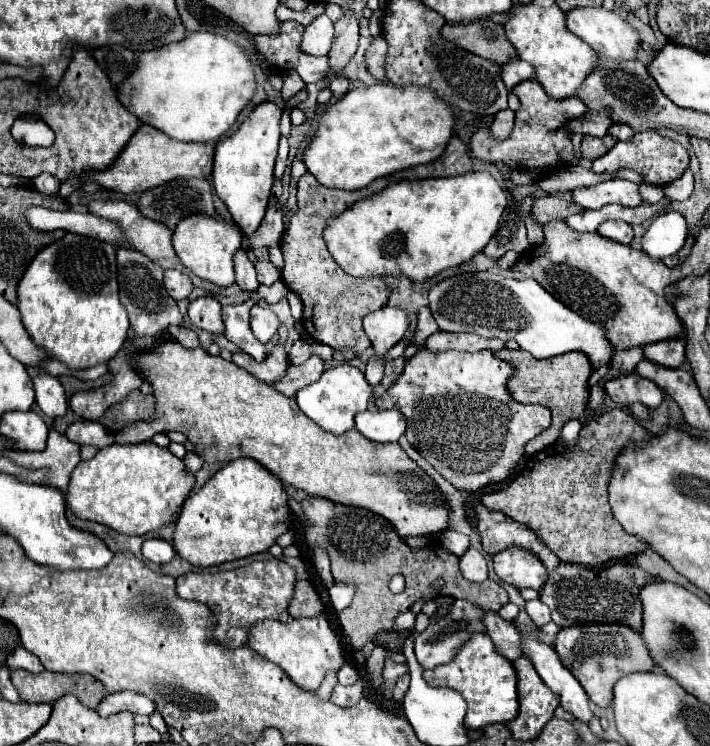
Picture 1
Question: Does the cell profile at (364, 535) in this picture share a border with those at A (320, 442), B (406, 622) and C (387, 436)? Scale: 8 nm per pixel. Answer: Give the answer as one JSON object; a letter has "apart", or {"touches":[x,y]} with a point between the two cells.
{"A":{"touches":[362,508]},"B":{"touches":[396,617]},"C":"apart"}

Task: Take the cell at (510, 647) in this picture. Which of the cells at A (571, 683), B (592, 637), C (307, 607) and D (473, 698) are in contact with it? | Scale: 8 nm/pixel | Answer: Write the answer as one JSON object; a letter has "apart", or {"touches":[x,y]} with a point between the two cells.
{"A":{"touches":[522,644]},"B":"apart","C":"apart","D":{"touches":[496,649]}}

